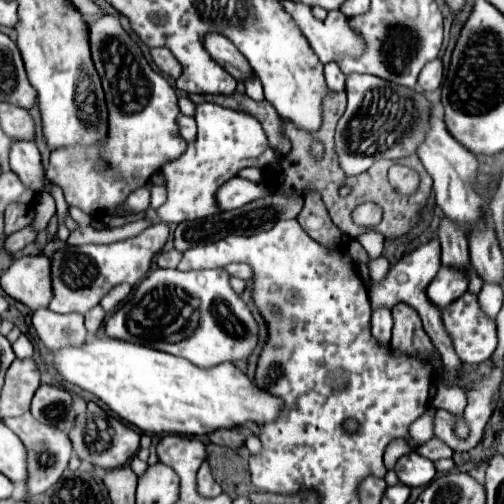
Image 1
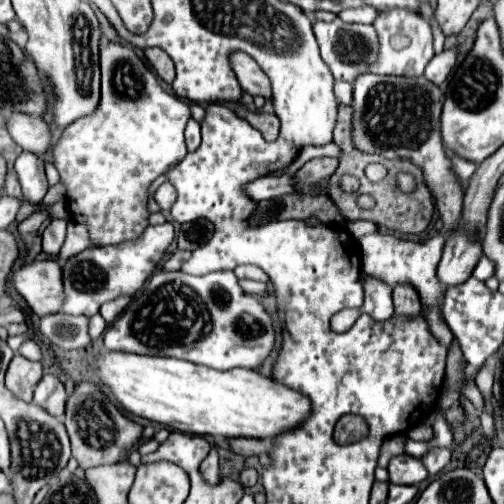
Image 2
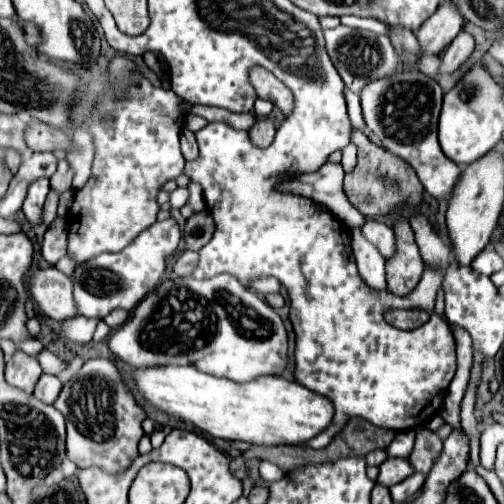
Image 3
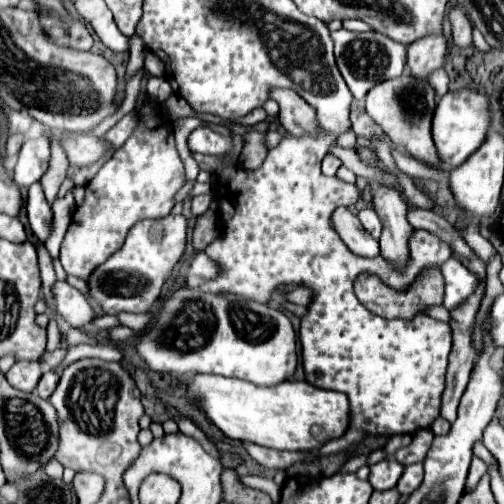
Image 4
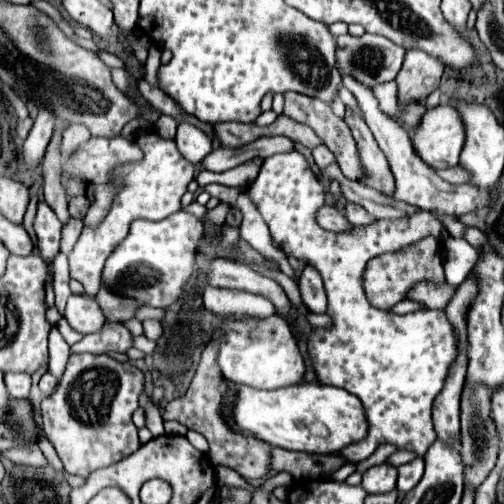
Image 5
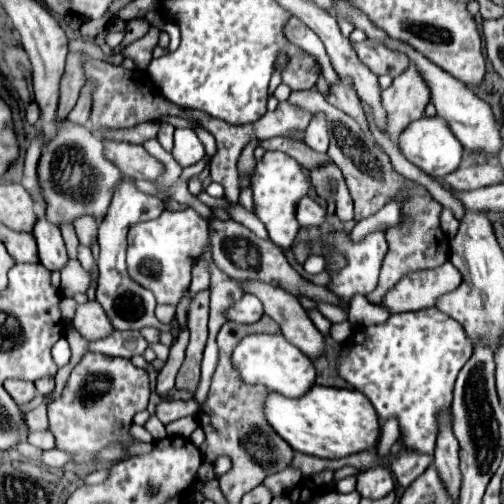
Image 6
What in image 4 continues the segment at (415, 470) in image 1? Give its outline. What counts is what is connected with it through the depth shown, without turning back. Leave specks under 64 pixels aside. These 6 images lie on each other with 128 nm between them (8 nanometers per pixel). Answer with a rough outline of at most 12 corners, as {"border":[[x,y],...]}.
{"border":[[396,458],[370,466],[374,490],[396,486],[404,466]]}

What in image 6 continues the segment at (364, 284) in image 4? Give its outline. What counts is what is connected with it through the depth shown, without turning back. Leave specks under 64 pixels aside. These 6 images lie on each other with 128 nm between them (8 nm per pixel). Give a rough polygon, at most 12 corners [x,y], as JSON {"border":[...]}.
{"border":[[428,190],[404,204],[412,220],[385,234],[380,304],[404,274],[448,260],[440,208]]}

